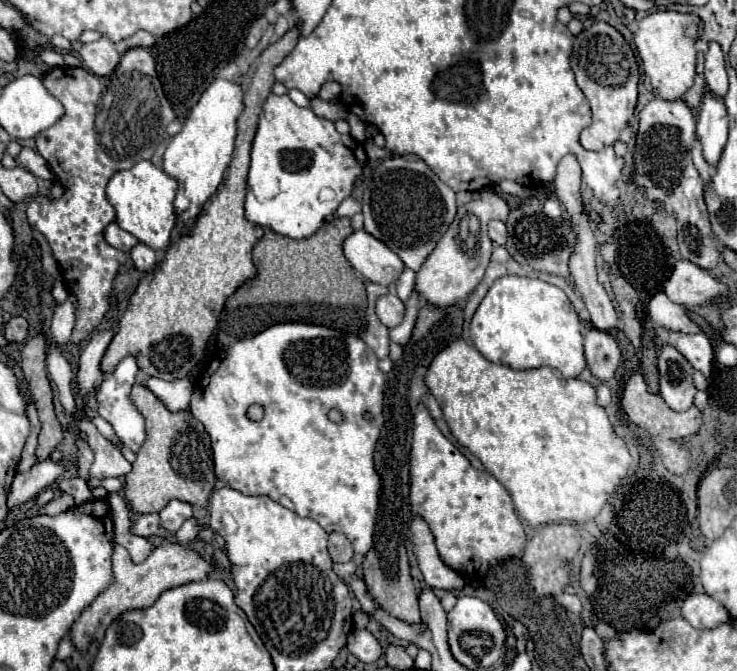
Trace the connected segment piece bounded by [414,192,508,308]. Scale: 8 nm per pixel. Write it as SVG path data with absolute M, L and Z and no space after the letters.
M482 192L480 200L460 204L454 222L448 226L446 234L440 238L430 258L426 258L426 262L422 264L422 270L416 272L414 288L420 294L420 298L424 302L430 302L430 306L442 306L442 308L454 306L466 300L482 282L490 262L492 240L488 238L486 224L492 218L506 220L506 216L508 216L508 204L496 192Z

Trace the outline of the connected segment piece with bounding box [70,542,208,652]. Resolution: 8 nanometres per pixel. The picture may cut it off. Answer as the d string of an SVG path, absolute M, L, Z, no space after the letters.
M164 542L158 548L154 548L152 554L142 564L132 564L126 548L116 544L114 554L112 554L112 572L114 572L114 582L82 612L78 622L74 622L74 626L70 628L72 642L80 652L84 652L92 640L102 640L106 628L122 612L152 606L164 590L170 590L170 588L176 588L176 586L182 586L182 584L188 584L194 580L208 578L208 562L204 562L202 558L198 558L196 552L192 552L184 546Z

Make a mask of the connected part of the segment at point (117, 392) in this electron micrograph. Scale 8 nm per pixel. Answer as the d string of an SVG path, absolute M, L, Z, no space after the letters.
M126 356L116 366L116 370L104 378L104 382L102 382L100 390L98 390L98 396L96 396L100 416L104 420L108 420L112 424L112 428L116 428L116 434L122 440L122 444L128 446L134 452L138 452L138 448L146 440L146 436L144 436L144 418L140 416L140 412L130 402L130 390L132 390L134 382L136 382L136 374L138 374L138 366L136 366L134 356Z

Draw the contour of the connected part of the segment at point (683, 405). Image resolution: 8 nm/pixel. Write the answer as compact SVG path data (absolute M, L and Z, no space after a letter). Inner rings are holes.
M676 348L658 352L660 396L674 412L686 412L692 406L696 388L692 384L692 366Z

